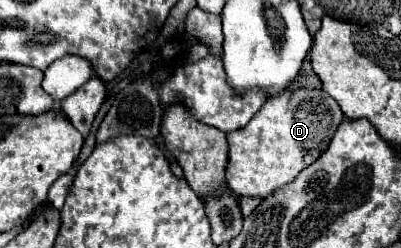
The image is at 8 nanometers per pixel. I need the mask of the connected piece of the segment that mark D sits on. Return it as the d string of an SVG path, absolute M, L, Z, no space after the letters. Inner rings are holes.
M284 90L270 96L268 102L254 114L246 128L226 134L228 162L226 180L238 196L268 198L278 188L290 184L304 168L320 158L328 148L344 114L334 98L322 90Z

